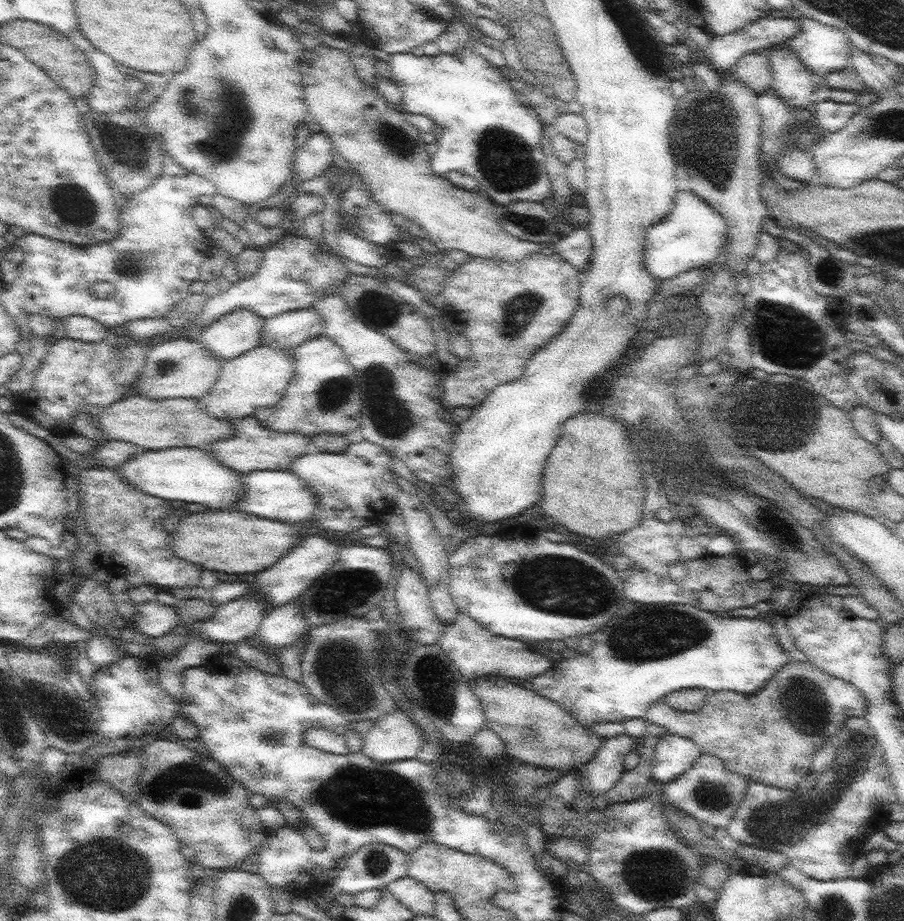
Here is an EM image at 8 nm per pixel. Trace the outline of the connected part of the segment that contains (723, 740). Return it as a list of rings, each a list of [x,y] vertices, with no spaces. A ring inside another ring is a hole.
[[[791,660],[751,696],[735,690],[707,692],[703,708],[695,712],[681,712],[661,698],[645,718],[665,726],[667,734],[691,738],[703,754],[719,758],[735,774],[781,790],[797,790],[809,776],[811,760],[823,744],[843,728],[847,718],[865,716],[865,712],[867,698],[857,686],[825,674],[809,662]]]

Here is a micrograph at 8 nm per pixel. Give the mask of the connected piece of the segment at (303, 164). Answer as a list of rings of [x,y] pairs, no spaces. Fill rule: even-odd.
[[[325,132],[311,134],[311,138],[295,154],[293,180],[291,180],[293,186],[299,188],[297,184],[325,174],[327,168],[333,166],[331,158],[333,154],[335,154],[335,144]]]

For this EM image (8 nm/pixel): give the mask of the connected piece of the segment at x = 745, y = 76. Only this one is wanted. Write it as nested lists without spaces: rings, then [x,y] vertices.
[[[765,50],[749,52],[741,56],[735,64],[733,74],[741,82],[745,82],[751,90],[755,90],[759,96],[765,90],[769,90],[769,86],[773,84],[773,68],[771,68],[771,60],[767,58]]]

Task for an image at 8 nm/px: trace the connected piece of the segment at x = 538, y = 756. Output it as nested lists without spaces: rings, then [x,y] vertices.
[[[483,676],[469,680],[471,690],[481,702],[485,712],[485,726],[491,728],[503,742],[509,758],[519,760],[521,764],[539,766],[547,770],[557,770],[567,774],[569,770],[583,772],[583,766],[593,760],[595,752],[605,738],[597,736],[593,728],[585,728],[563,710],[557,702],[539,696],[535,690],[525,690],[501,676]]]

